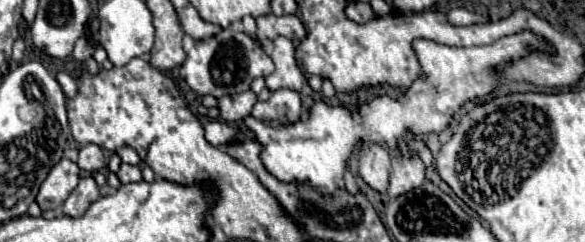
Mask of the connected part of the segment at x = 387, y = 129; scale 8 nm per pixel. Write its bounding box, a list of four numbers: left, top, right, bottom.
[244,31,550,195]

